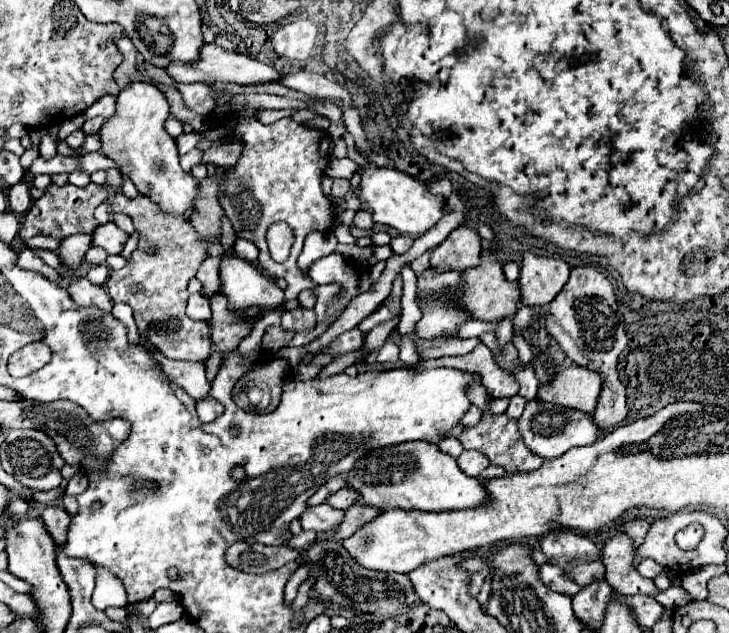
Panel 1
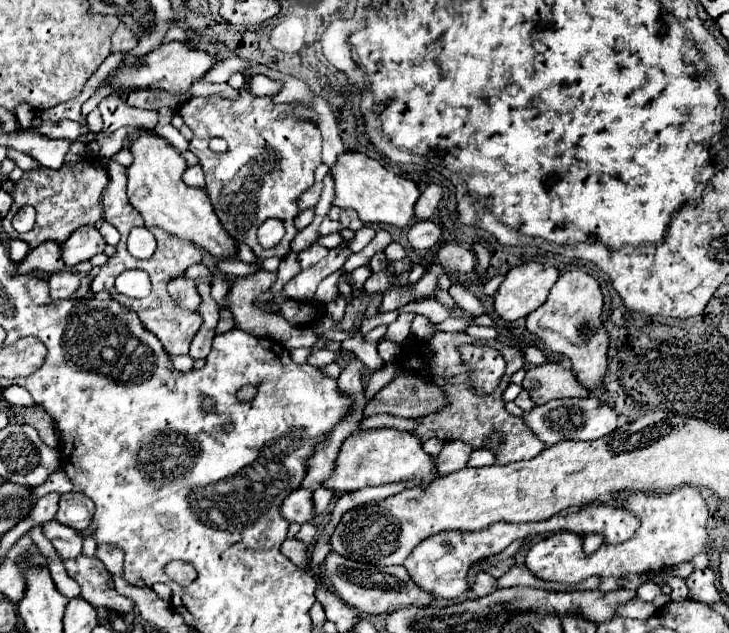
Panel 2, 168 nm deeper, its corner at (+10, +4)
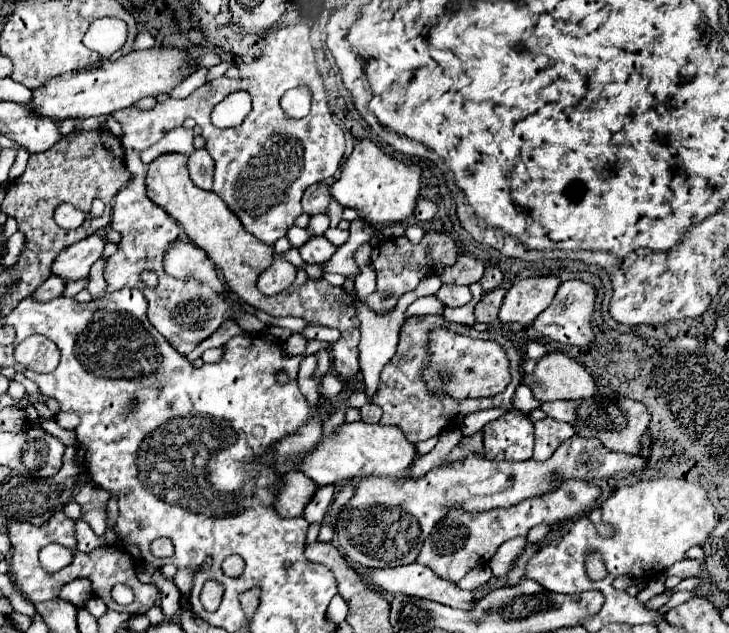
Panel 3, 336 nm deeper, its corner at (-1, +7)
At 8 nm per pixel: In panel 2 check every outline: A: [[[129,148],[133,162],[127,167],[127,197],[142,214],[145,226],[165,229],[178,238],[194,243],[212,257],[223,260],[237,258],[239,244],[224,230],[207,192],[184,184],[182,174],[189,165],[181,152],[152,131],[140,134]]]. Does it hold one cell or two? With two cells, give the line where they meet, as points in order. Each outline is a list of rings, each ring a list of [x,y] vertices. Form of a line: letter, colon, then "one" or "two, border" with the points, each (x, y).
A: one

